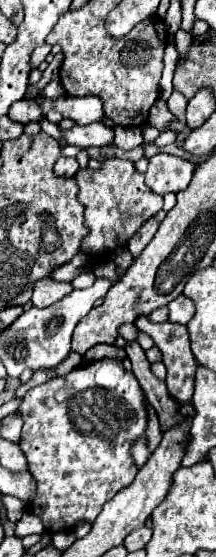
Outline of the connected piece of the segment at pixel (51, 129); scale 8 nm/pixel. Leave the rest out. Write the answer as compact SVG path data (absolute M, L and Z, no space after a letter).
M42 120L40 124L42 124L42 130L44 130L46 134L54 136L54 138L60 142L60 146L62 146L62 148L66 146L66 140L62 140L62 130L60 130L60 126L58 126L58 124L52 124L52 122L48 122L48 120Z

